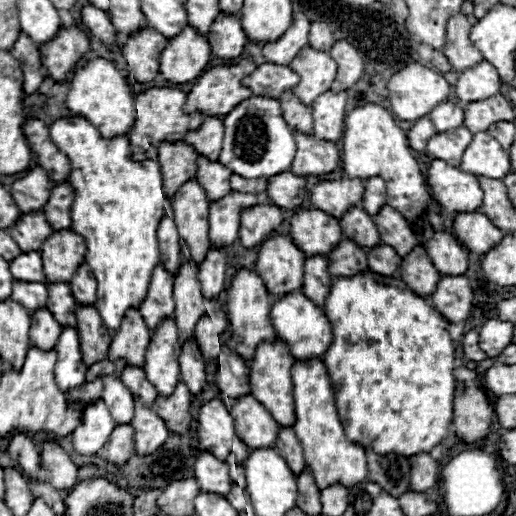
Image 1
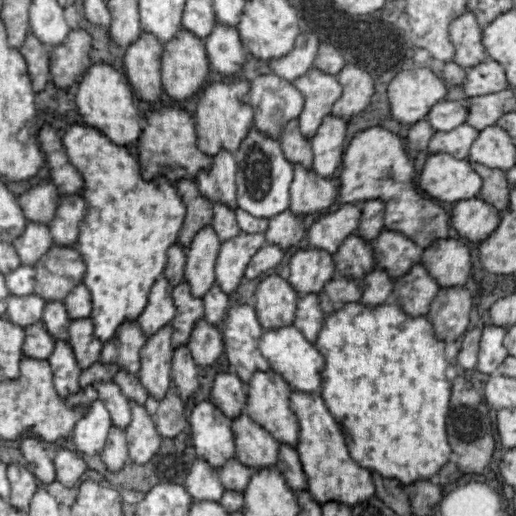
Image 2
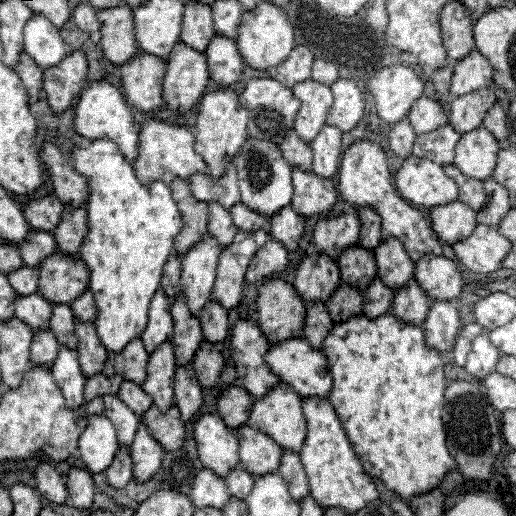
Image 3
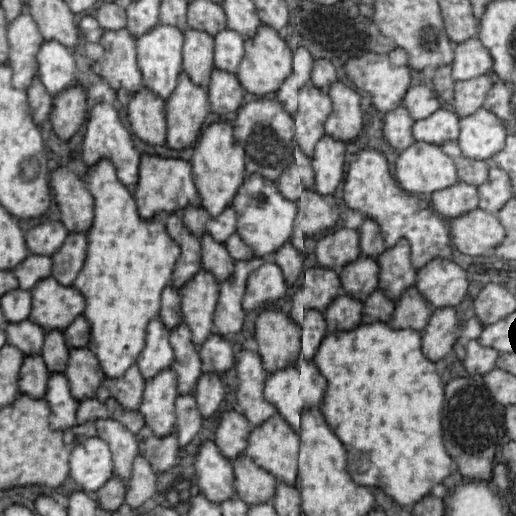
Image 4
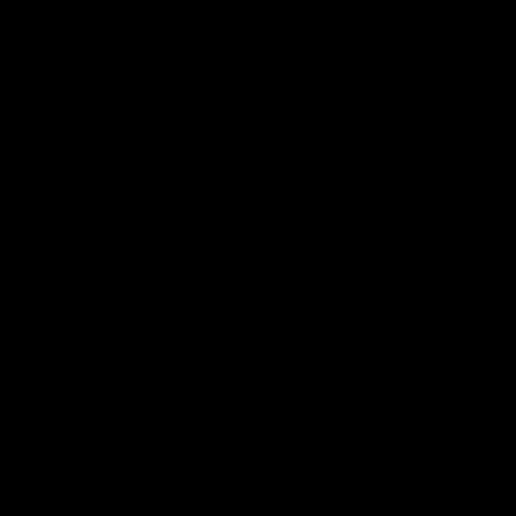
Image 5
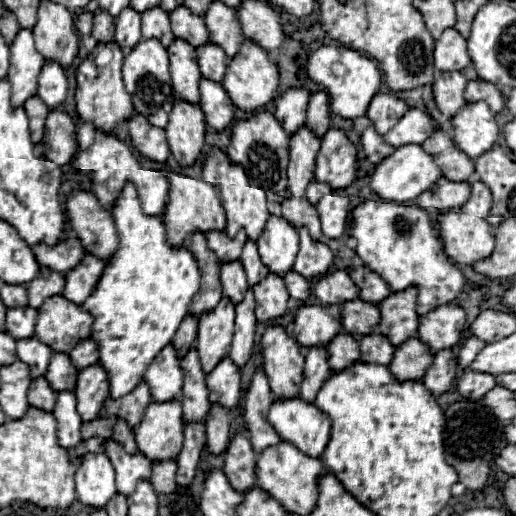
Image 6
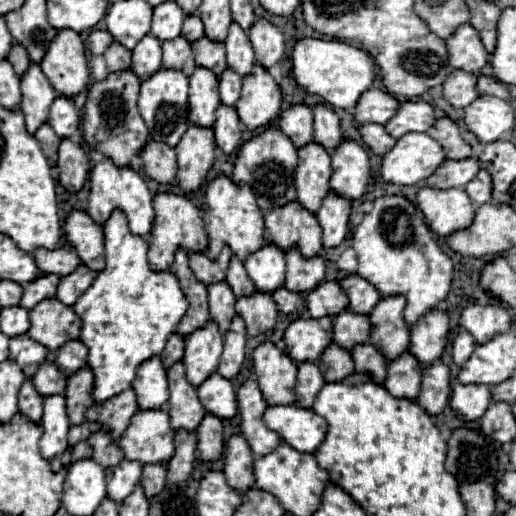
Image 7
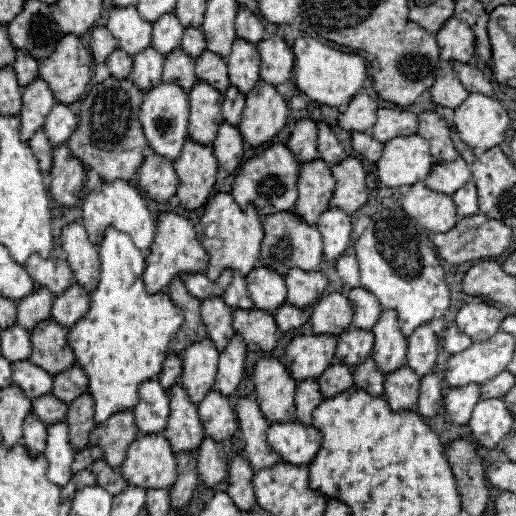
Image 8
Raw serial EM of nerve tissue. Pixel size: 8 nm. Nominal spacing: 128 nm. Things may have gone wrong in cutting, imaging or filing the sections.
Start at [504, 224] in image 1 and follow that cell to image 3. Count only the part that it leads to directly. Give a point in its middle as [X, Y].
[473, 193]

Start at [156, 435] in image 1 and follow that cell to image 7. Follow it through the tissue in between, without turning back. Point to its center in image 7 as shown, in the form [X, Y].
[133, 513]

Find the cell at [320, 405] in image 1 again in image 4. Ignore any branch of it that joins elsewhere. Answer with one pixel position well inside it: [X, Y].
[329, 498]

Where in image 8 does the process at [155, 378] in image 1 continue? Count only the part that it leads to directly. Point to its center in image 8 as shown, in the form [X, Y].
[150, 463]

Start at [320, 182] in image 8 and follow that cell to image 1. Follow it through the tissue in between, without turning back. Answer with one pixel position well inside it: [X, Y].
[317, 72]

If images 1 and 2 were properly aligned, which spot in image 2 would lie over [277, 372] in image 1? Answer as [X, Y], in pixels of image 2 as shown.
[271, 382]

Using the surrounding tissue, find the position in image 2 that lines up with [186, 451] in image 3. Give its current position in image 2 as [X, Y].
[182, 453]

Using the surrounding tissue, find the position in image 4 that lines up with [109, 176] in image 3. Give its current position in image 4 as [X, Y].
[107, 188]

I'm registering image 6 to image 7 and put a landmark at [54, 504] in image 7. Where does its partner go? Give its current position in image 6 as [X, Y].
[68, 511]

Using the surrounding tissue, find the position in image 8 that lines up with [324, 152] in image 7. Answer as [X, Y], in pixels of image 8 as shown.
[325, 151]

